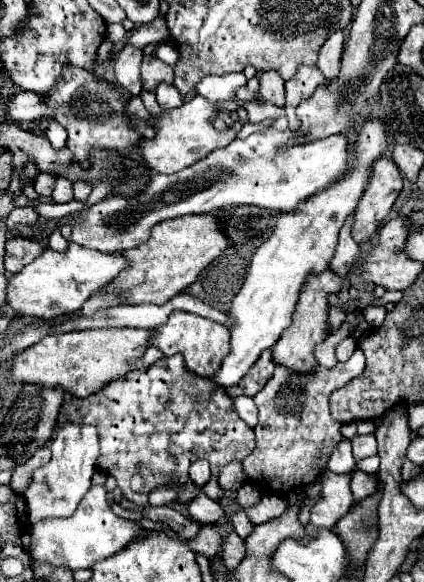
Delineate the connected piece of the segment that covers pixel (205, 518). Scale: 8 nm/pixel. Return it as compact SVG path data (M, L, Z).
M203 492L189 502L189 514L191 520L199 524L215 524L219 518L225 516L225 510L211 498L207 498Z

